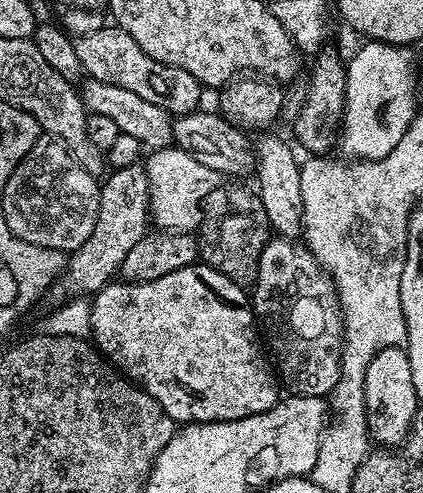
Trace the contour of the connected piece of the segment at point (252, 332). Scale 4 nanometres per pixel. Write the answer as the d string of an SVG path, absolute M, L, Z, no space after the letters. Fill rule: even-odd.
M201 262L172 270L172 274L152 282L105 284L92 297L90 336L98 351L149 396L157 398L178 426L239 420L268 410L280 399L280 381L275 365L266 361L247 289Z

